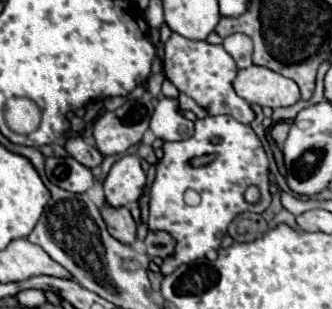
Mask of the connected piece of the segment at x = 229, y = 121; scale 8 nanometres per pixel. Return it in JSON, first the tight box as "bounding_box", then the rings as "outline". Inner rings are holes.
{"bounding_box":[150,115,270,273],"outline":[[[228,115],[204,117],[196,121],[196,131],[190,139],[178,143],[164,143],[164,157],[156,165],[156,179],[150,191],[150,229],[164,229],[168,231],[174,241],[176,249],[166,261],[166,273],[172,273],[182,263],[206,257],[210,261],[216,259],[220,249],[220,241],[228,231],[228,225],[238,213],[254,211],[264,213],[270,205],[270,191],[268,191],[268,155],[264,151],[262,141],[256,137],[252,127],[238,123]],[[210,137],[220,137],[218,145],[210,143]],[[214,153],[216,159],[204,167],[192,167],[190,161],[194,157]],[[256,185],[260,189],[260,203],[250,205],[244,199],[246,187]],[[186,189],[196,189],[202,197],[198,207],[188,207],[184,203]]]}

